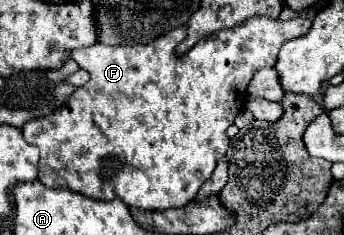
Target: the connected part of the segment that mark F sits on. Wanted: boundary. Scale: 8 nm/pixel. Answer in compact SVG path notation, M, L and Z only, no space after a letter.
M253 16L253 18L245 20L243 24L239 24L237 28L215 32L213 36L197 42L193 46L193 50L187 54L187 56L197 58L197 62L185 62L185 56L177 56L175 54L175 46L185 38L185 26L177 28L173 32L167 32L165 36L157 38L153 44L147 44L147 46L105 46L105 44L95 44L95 46L89 46L89 48L73 50L71 58L79 64L79 68L83 68L83 70L87 70L91 74L91 80L85 86L81 86L81 88L77 88L73 92L73 96L69 98L67 106L63 106L61 110L57 110L57 112L53 112L49 116L43 116L43 118L37 118L37 120L29 120L21 128L25 140L41 150L43 168L39 172L39 182L43 182L49 188L67 188L67 190L79 192L79 194L83 194L87 198L93 198L93 200L113 200L113 198L119 198L129 208L133 206L133 208L149 210L149 212L161 212L161 210L187 206L197 196L197 190L203 186L203 182L213 174L213 170L217 166L217 160L221 160L225 156L227 148L229 148L229 138L227 138L225 130L243 112L245 90L247 90L247 84L249 84L251 76L259 68L275 66L277 52L279 52L281 44L287 42L287 40L293 40L297 36L303 36L309 28L311 28L311 20L309 18L293 18L293 20L285 20L283 22L283 20L273 20L273 18L265 18L265 16Z

